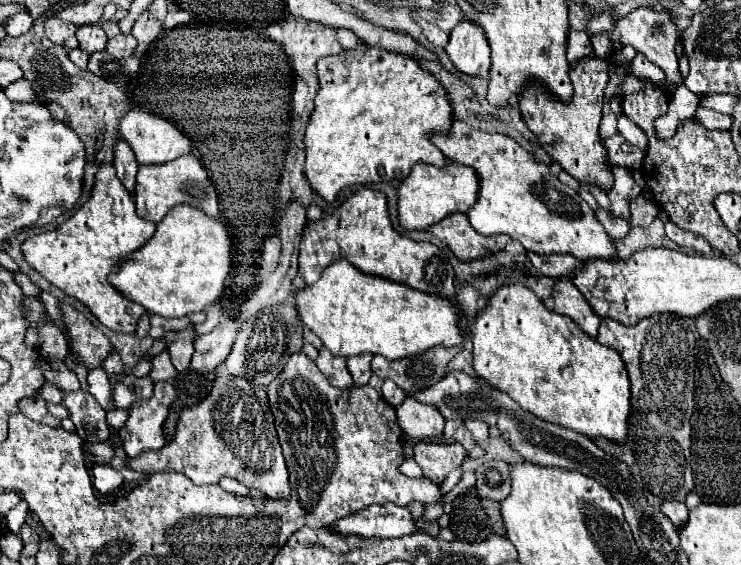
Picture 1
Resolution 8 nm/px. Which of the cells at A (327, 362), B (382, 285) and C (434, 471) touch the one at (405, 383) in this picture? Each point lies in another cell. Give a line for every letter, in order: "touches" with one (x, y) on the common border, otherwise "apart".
A: apart
B: touches (417, 353)
C: apart

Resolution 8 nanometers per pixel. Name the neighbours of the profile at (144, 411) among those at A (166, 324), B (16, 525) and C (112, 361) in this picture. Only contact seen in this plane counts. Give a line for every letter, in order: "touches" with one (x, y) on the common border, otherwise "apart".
A: apart
B: apart
C: apart

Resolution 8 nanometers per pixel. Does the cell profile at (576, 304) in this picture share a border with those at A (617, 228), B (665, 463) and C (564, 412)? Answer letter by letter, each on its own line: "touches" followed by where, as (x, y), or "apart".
A: apart
B: touches (598, 328)
C: touches (575, 323)

